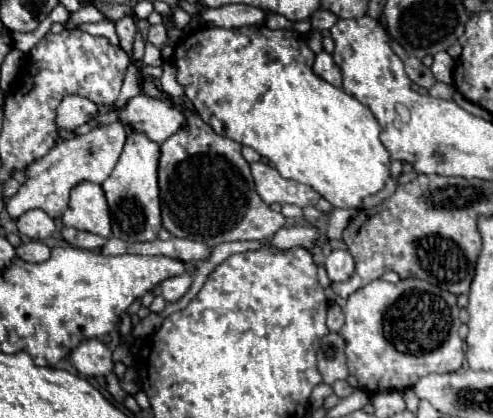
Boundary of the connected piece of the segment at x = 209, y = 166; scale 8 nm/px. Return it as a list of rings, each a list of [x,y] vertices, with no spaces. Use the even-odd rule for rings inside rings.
[[[177,106],[177,108],[187,118],[187,124],[183,124],[179,132],[169,136],[159,146],[161,148],[159,196],[161,196],[163,228],[177,238],[205,242],[209,248],[215,248],[221,242],[263,240],[263,238],[273,236],[281,226],[285,226],[285,216],[281,212],[273,212],[257,194],[249,162],[241,156],[241,144],[227,136],[217,134],[207,122],[201,120],[197,112],[187,110],[183,106]]]

